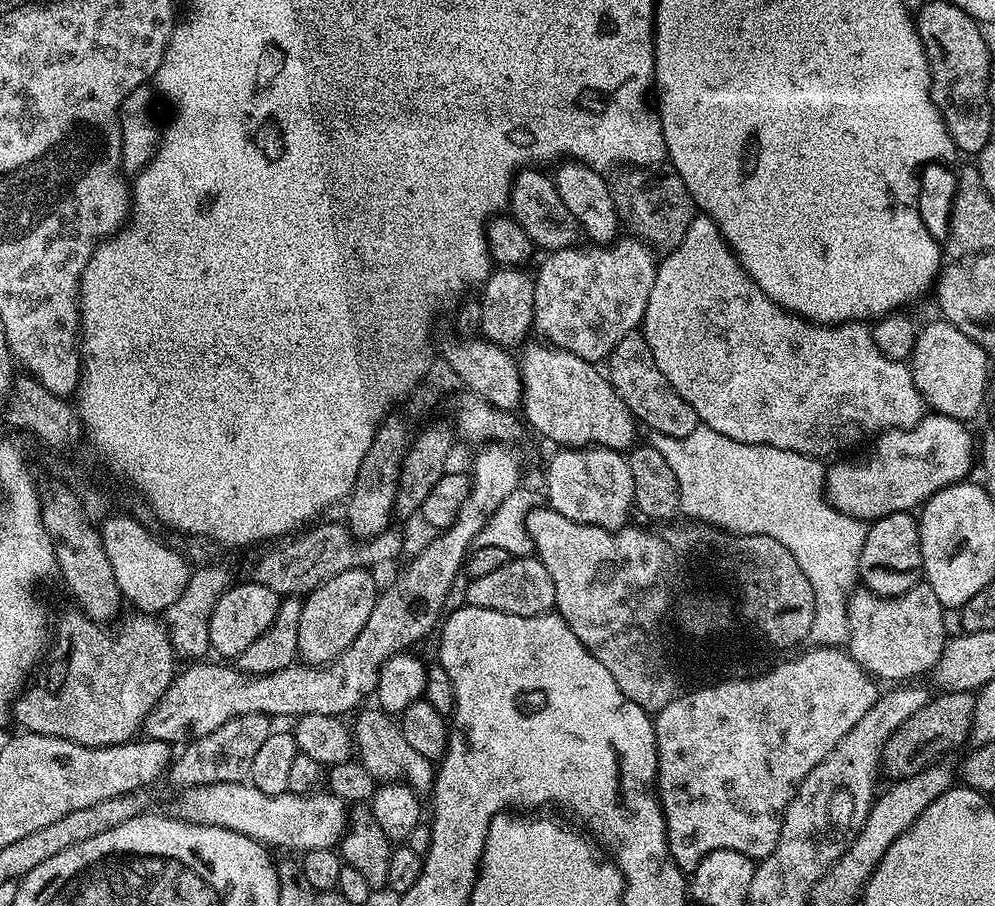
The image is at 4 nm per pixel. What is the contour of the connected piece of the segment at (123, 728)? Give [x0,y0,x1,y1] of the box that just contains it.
[12,610,178,748]

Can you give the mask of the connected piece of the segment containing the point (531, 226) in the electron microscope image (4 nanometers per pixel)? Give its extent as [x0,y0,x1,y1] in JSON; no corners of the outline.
[510,166,582,254]

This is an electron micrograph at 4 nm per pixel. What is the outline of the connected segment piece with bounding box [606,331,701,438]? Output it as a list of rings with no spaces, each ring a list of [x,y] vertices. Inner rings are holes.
[[[639,331],[628,333],[614,346],[614,350],[608,355],[606,361],[606,375],[608,381],[614,386],[618,398],[622,398],[622,402],[626,402],[632,415],[643,427],[645,424],[648,430],[661,432],[670,438],[686,438],[686,434],[690,434],[695,428],[701,427],[698,414],[694,414],[690,402],[683,400],[670,386],[670,382],[666,382],[666,374],[662,374],[662,370],[658,370],[658,362],[654,362],[654,354]]]

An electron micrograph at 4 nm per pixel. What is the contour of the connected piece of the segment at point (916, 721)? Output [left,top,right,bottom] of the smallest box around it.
[880,692,976,781]

